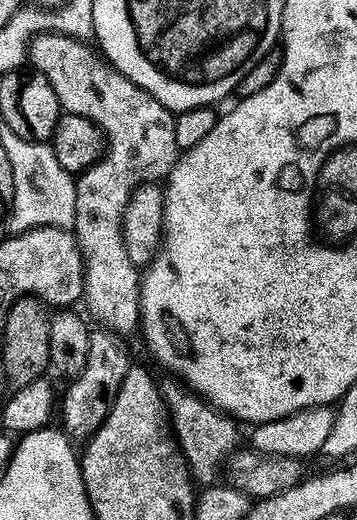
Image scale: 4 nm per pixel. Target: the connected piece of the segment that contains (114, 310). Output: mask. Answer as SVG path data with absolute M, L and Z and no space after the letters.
M39 32L28 43L27 60L31 68L42 71L54 87L63 112L89 117L98 126L106 148L100 160L75 178L74 223L71 228L84 261L83 304L88 304L87 316L93 322L107 327L117 335L136 333L140 324L141 270L130 263L130 254L124 242L124 212L132 192L145 183L160 183L167 178L178 160L175 143L175 121L172 110L167 109L154 95L138 87L126 75L122 75L87 40L70 37L62 32Z

